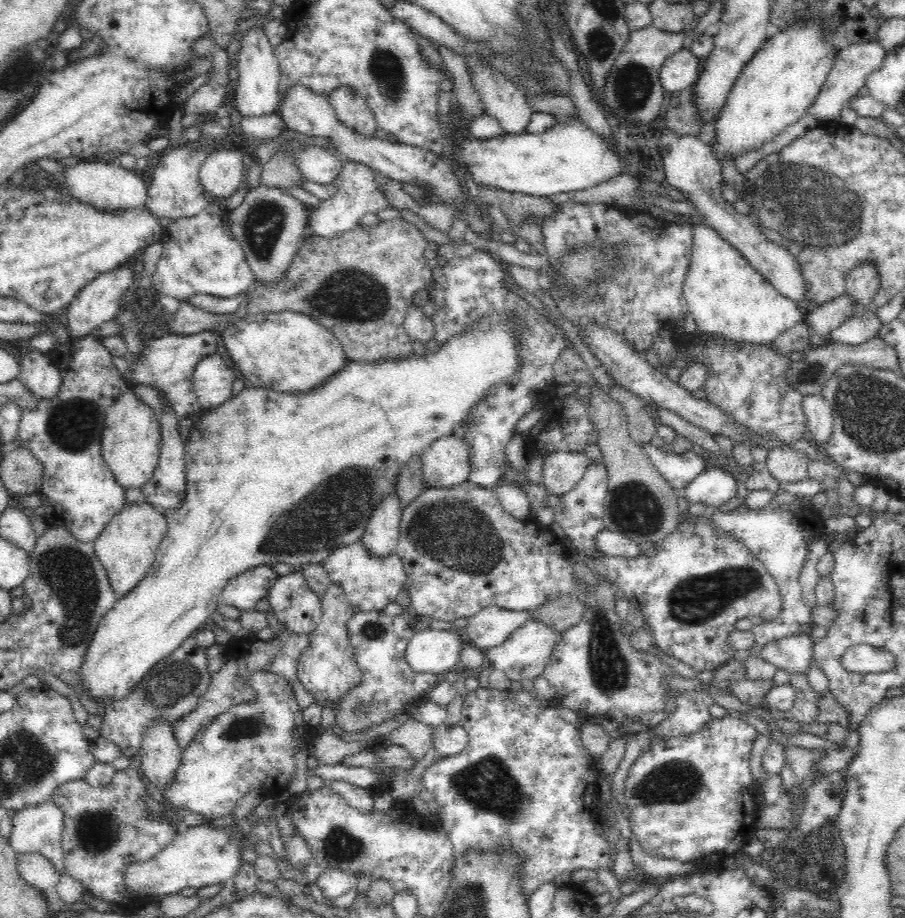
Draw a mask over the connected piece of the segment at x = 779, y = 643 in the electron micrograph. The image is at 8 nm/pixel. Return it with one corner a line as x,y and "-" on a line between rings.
792,635
780,640
771,640
759,654
777,669
790,673
806,673
813,658
811,635

